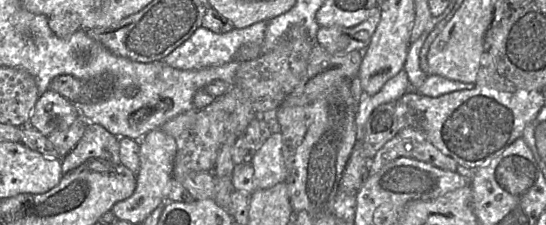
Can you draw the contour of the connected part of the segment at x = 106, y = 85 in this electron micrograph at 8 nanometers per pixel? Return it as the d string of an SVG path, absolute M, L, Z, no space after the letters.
M101 73L88 80L60 75L51 81L49 90L60 94L75 105L86 105L108 100L113 95L114 85L115 78L110 73Z

